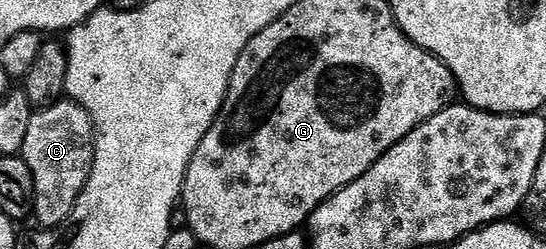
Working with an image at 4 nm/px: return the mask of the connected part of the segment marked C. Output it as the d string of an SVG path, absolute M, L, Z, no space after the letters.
M69 100L35 109L32 120L28 120L28 132L20 157L28 164L28 172L32 172L33 221L38 221L42 228L61 226L69 220L92 172L94 122L90 113Z

